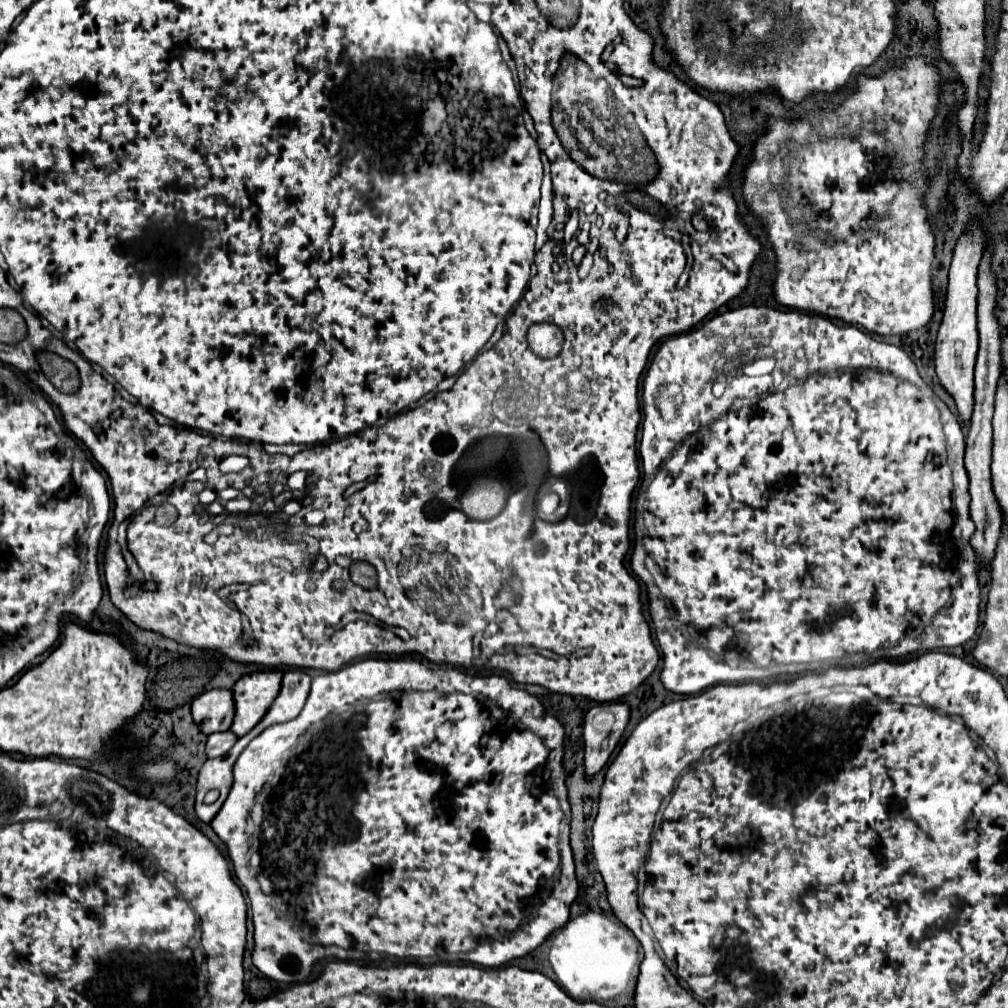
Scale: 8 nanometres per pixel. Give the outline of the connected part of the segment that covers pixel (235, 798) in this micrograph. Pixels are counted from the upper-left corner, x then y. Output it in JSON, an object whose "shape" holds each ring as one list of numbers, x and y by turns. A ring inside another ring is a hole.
{"shape":[[400,656,400,658,390,658,390,660,366,658,360,662,348,664,336,672,324,672,316,676,312,680,310,698,302,714,290,722,274,724,266,728,240,754,234,766,232,790,224,806,212,820,212,828,222,840,222,844,226,846,226,852,232,860,234,874,250,898,252,920,254,920,254,940,256,940,256,946,252,952,254,966,266,978,272,978,284,984,296,984,296,982,306,980,312,974,314,964,322,960,324,954,326,958,330,956,328,946,342,948,346,952,356,948,366,954,376,952,376,954,386,954,386,956,396,956,396,958,416,958,416,960,434,958,444,964,452,964,452,962,488,964,490,960,490,966,496,966,496,968,504,966,506,962,514,958,522,958,534,952,554,930,562,928,562,924,568,922,570,904,578,896,578,880,574,872,574,858,572,858,570,838,568,838,570,802,568,802,568,788,566,788,566,768,562,760,564,760,564,726,560,724,560,720,556,716,546,716,544,704,536,700,536,696,524,690,516,690,504,676,492,674,490,678,470,678,462,670,442,670,442,668,432,666,428,660,420,660,416,656],[510,714,520,718,524,726],[310,796,312,798,316,796,316,806,308,810,308,818,312,818,312,822,304,818,304,808,310,808],[248,822,252,822,252,834,256,834,256,838,276,838,276,844,262,842,262,848,258,852,260,856,264,852,264,858,256,856,256,846,248,850],[558,870,560,870,560,880,554,886,554,892,550,894,550,898,542,900,540,906,534,906,534,914,530,914,532,896,536,900,542,880,556,876],[480,946,482,946,482,954,476,954]]}

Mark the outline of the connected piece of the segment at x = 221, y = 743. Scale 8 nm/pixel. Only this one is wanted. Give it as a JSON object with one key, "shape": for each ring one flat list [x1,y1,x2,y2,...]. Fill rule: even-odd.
{"shape":[[232,730,210,734,210,736,208,736,208,742,206,742,206,754,208,754,208,758,226,754,226,752,234,746,236,740,238,740,238,736,236,736]]}

